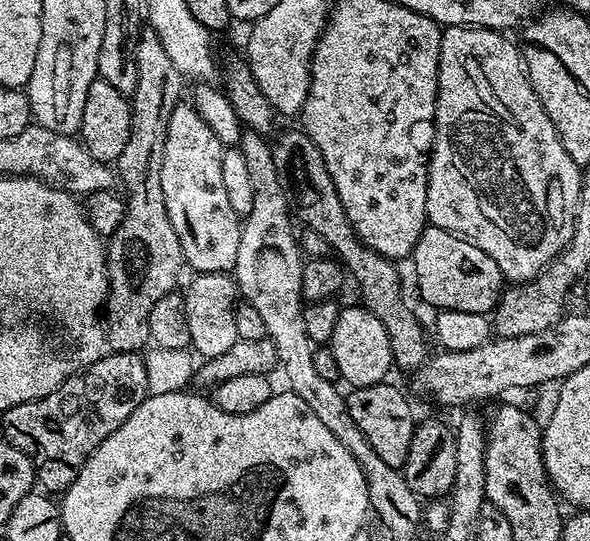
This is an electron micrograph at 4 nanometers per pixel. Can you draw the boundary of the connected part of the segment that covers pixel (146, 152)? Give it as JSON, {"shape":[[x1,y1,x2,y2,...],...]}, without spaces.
{"shape":[[147,29,140,34,139,38,135,40,135,64,137,65,137,89,129,97,131,105,131,132,129,133,129,141,125,141,125,149,121,153,121,157,117,160,117,179,123,187,128,191,125,195,125,204,127,212,121,221,121,225,117,225,117,229,109,236,105,243,105,254,107,257,107,301,105,304,105,315,108,320,115,319,115,324,110,324,109,339,113,344,114,350,117,351,137,351,142,352,144,348,151,343,151,334,149,333,149,313,153,309,153,305,157,305,157,301,161,301,161,297,165,297,171,291,176,290,180,285,179,274,185,271,185,264,183,261,183,254,181,253,181,241,177,241,177,233,173,233,173,224,169,222,169,213,165,213,165,193,161,193,161,161,165,157,165,133,169,133,169,117,173,117,173,109,181,102,179,95,183,91,183,83,185,84,185,77,177,69,177,65,173,65,173,61,165,54,165,45,161,45,159,38,155,36,155,32]]}

